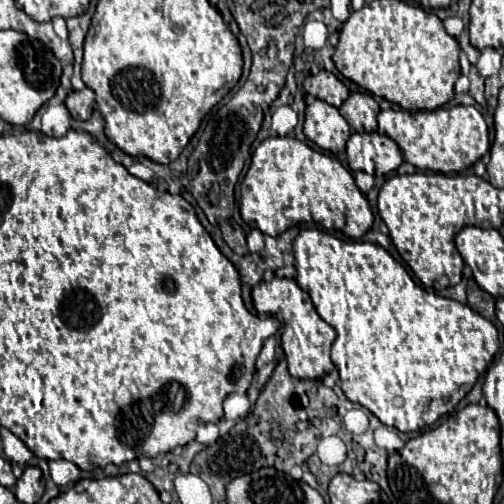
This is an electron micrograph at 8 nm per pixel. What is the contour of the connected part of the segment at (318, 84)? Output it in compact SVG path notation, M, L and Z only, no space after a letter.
M319 70L317 74L313 76L307 76L305 82L303 82L303 88L307 94L315 96L315 98L321 98L325 100L327 104L331 106L341 106L343 100L349 96L349 90L347 86L331 72L327 70Z

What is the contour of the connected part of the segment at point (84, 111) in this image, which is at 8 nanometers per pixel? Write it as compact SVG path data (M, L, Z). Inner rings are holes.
M83 88L79 92L71 92L65 100L65 106L69 110L69 114L75 120L89 120L93 114L93 106L95 106L95 94L89 88Z

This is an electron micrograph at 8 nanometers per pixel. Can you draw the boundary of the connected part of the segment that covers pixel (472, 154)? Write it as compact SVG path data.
M447 106L437 110L381 110L379 132L387 134L403 152L405 162L429 172L461 172L489 152L489 134L483 116L473 106Z

